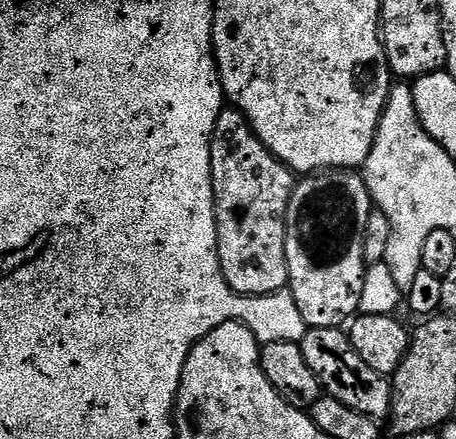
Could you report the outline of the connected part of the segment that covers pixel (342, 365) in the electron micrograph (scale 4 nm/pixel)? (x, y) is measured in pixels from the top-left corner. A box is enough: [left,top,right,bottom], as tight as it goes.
[299,326,393,420]

